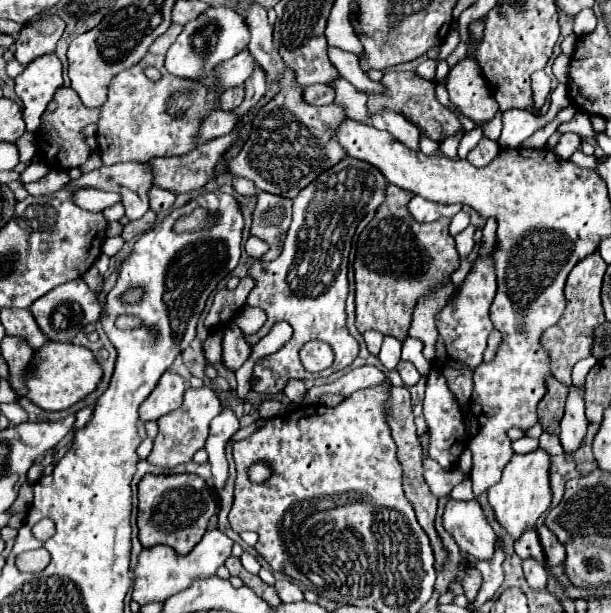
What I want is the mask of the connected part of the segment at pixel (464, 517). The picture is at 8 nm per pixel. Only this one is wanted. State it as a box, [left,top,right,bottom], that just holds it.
[443,499,497,561]

